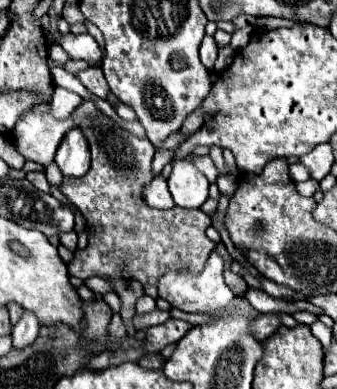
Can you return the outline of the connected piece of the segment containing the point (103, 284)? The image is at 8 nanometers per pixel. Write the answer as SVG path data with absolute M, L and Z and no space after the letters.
M101 277L88 278L84 281L84 284L94 293L101 294L102 296L107 292L113 291L111 283Z

